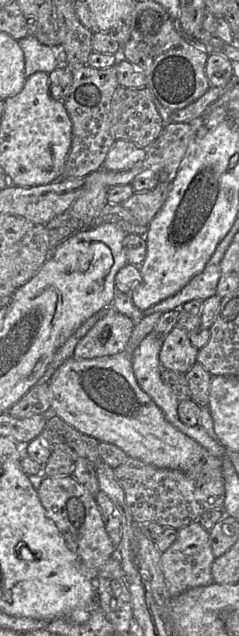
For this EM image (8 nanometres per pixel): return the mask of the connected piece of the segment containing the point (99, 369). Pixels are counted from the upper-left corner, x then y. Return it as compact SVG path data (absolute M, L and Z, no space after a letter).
M155 312L135 323L132 335L123 352L92 359L69 358L63 362L49 380L51 409L53 412L83 434L99 442L113 444L130 458L160 468L199 472L204 464L222 470L222 459L211 455L204 447L170 424L161 409L139 387L132 367L132 355L141 341L153 331L163 313Z

